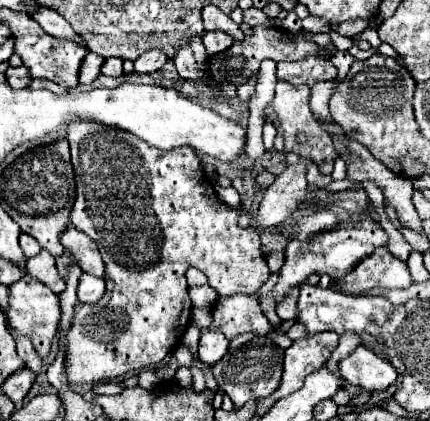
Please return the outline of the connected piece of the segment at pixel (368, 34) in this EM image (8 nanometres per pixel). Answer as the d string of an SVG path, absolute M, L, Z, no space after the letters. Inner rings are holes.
M370 27L367 28L361 34L354 36L354 38L352 38L352 40L366 40L369 43L371 43L371 47L375 48L375 49L377 49L381 44L381 40L378 36L378 32Z

